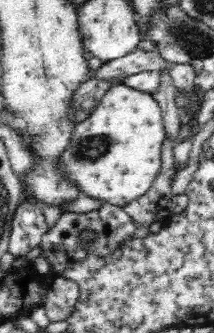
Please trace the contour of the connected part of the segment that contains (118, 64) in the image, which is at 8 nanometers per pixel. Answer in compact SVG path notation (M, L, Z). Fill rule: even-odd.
M139 48L123 58L103 64L94 76L109 76L110 80L114 80L119 76L128 77L139 72L167 71L169 65L157 52Z

